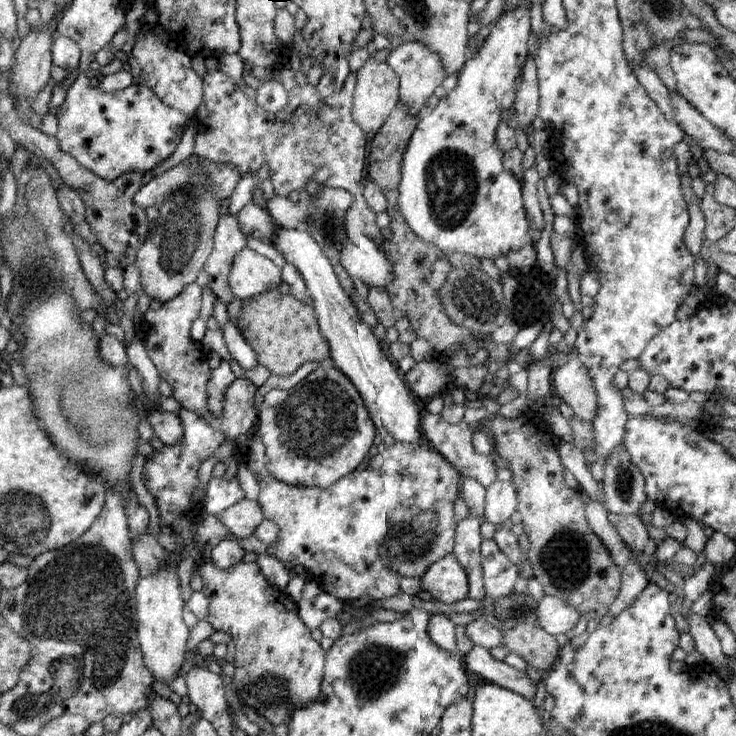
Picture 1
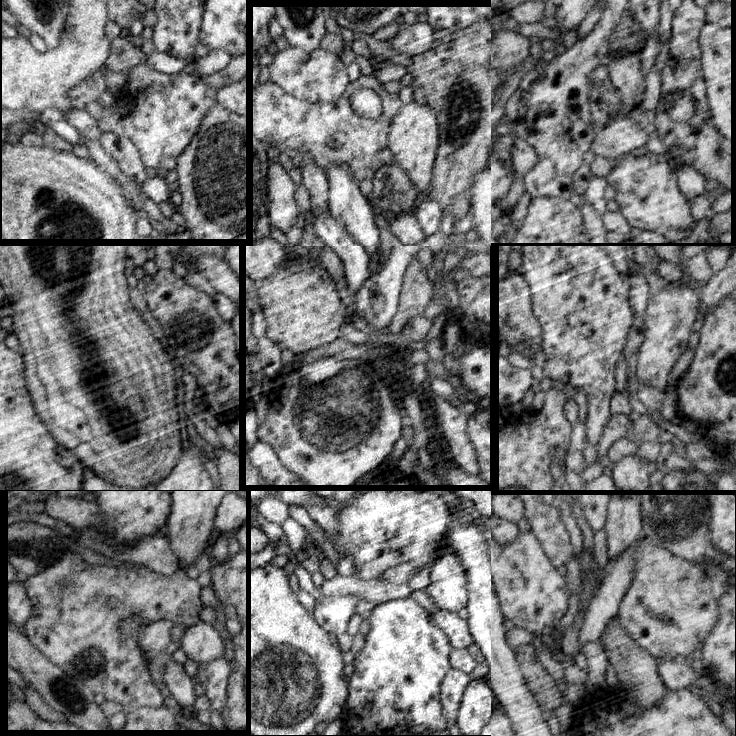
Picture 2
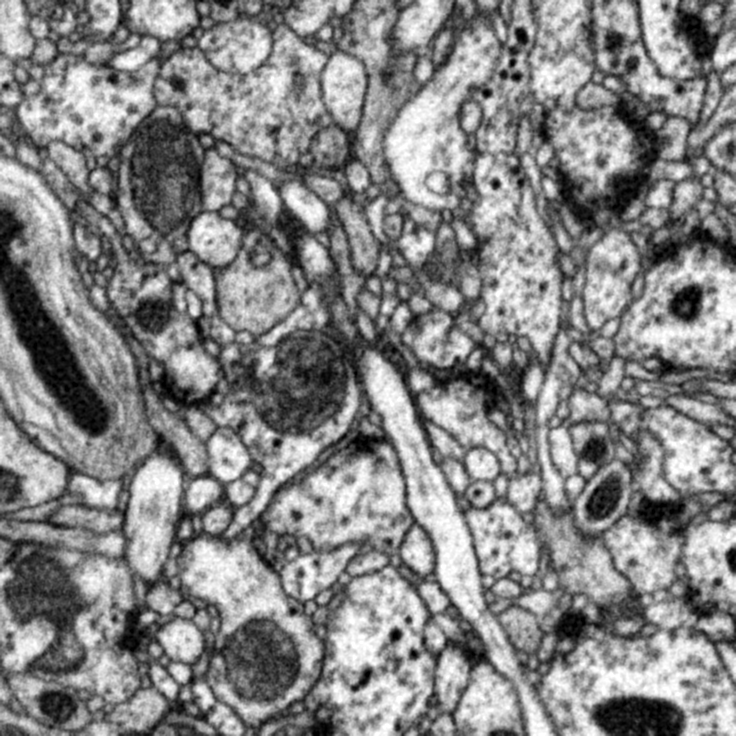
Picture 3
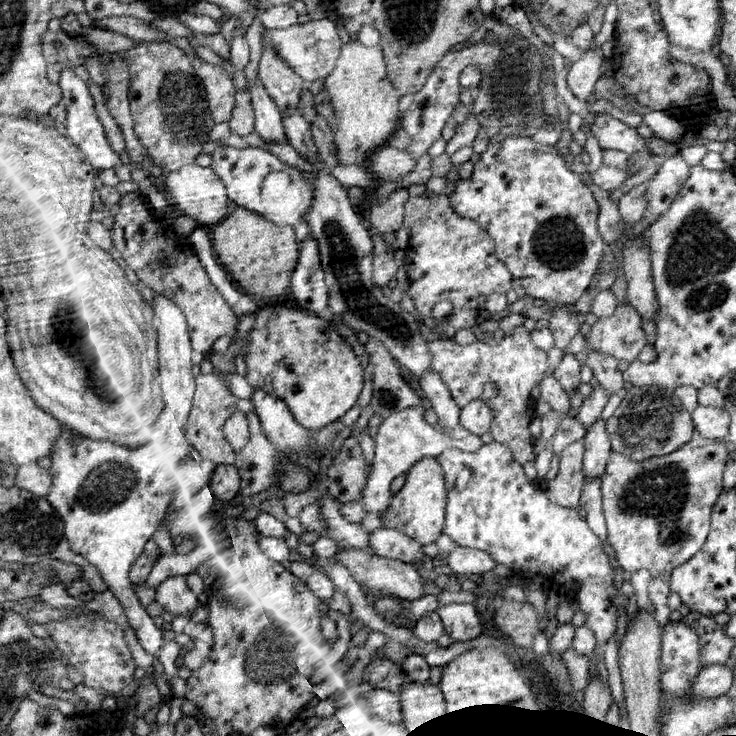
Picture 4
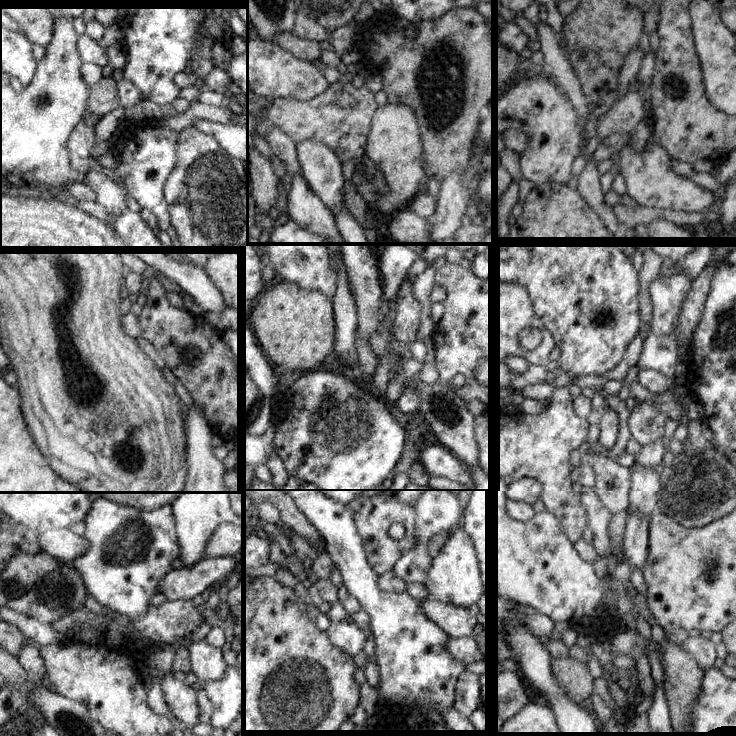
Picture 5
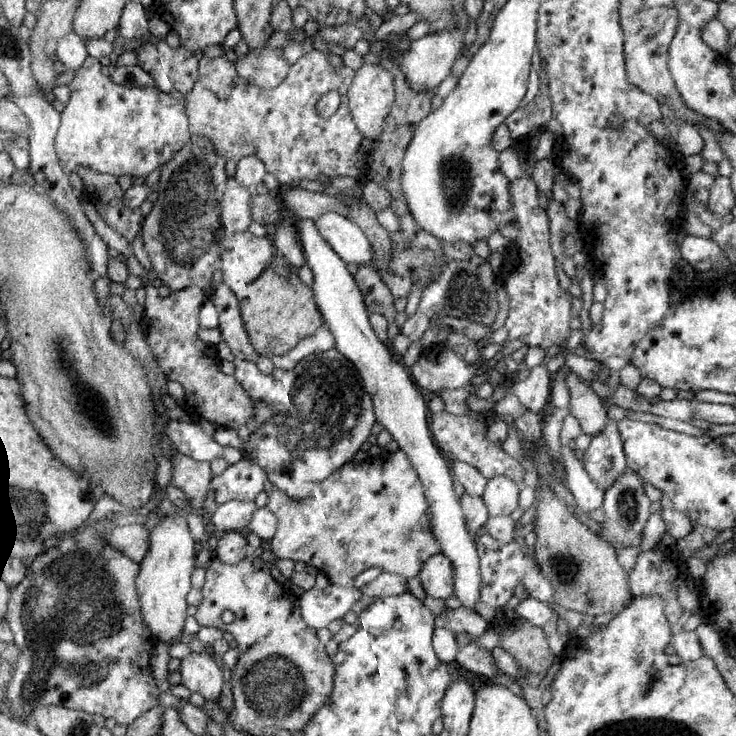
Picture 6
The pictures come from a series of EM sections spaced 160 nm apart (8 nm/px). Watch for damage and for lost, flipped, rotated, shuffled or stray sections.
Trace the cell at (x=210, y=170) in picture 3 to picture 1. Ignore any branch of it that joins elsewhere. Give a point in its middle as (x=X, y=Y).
(x=230, y=240)

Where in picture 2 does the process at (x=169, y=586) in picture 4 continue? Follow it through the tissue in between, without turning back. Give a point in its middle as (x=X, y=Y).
(x=201, y=644)

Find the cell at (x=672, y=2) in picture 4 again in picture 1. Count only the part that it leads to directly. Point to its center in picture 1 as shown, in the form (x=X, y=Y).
(x=702, y=80)

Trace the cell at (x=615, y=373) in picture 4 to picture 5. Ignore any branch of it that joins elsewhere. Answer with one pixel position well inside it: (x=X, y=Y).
(x=648, y=425)

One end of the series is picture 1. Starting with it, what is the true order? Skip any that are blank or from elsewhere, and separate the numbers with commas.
1, 6, 3, 2, 5, 4

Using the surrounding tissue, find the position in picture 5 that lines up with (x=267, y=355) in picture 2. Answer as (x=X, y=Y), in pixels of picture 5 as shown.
(x=264, y=376)

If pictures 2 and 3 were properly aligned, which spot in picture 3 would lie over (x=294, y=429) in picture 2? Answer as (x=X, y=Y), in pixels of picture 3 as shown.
(x=259, y=408)

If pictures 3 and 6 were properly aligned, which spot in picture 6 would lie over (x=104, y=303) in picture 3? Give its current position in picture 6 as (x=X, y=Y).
(x=131, y=324)

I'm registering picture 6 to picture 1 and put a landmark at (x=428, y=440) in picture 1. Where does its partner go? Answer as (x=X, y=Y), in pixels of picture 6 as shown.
(x=427, y=442)

